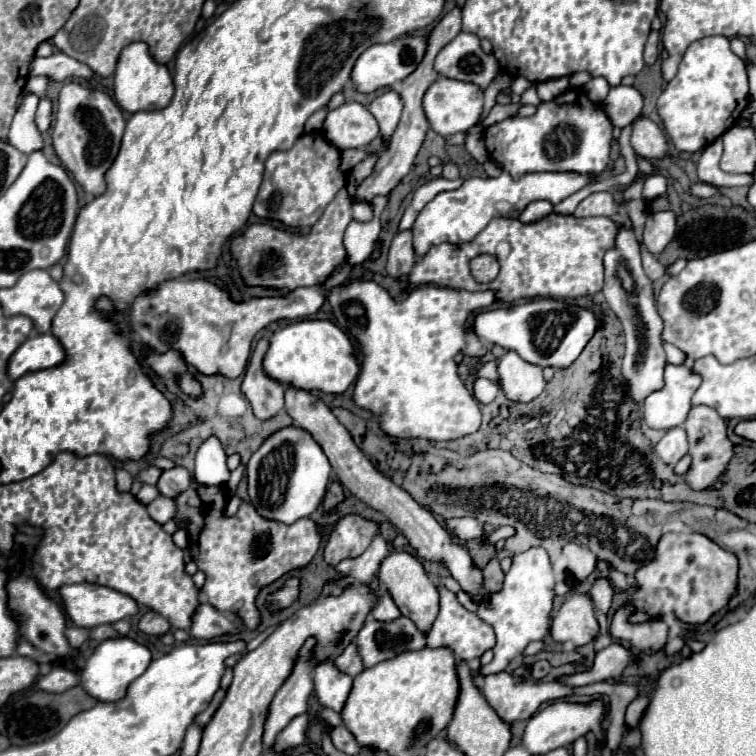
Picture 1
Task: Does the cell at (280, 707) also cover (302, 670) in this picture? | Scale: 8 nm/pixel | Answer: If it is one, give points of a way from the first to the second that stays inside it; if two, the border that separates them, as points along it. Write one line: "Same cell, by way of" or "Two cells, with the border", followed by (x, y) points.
Same cell, by way of (277, 703)

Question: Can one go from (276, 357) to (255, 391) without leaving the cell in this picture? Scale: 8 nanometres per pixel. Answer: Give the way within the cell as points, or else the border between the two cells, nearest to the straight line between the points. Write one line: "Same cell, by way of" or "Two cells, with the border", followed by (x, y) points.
Two cells, with the border (268, 340), (269, 349), (263, 358), (263, 370), (271, 380), (284, 384), (286, 387)

